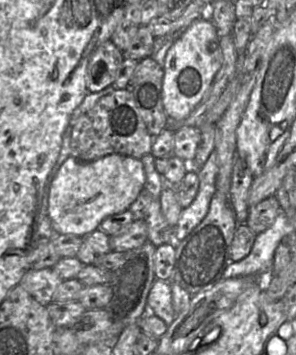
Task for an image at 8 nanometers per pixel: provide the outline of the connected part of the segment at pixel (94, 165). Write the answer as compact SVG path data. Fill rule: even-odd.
M115 153L92 162L81 162L69 156L63 162L51 183L48 216L57 233L83 237L100 228L101 222L108 216L128 210L144 189L145 182L146 175L140 159Z

